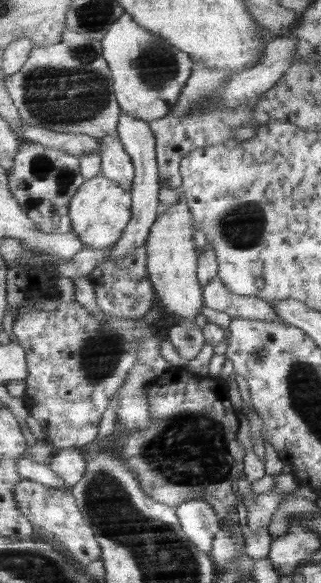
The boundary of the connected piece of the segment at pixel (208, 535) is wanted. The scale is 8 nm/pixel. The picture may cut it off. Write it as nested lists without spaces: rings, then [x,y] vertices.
[[[202,498],[184,502],[176,508],[183,530],[192,543],[211,555],[216,534],[222,528],[222,517]]]

